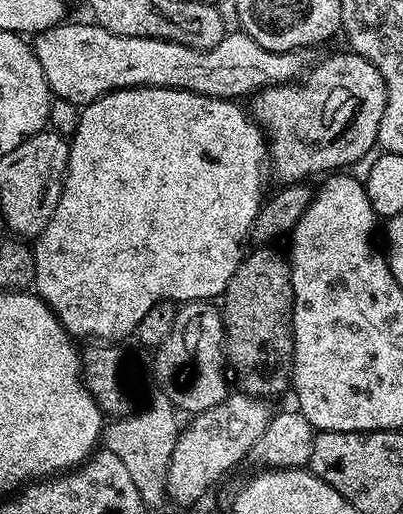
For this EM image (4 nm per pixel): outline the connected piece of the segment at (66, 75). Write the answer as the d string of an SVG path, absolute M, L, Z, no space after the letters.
M66 20L37 35L33 39L32 49L40 60L40 68L44 68L51 95L79 108L114 90L127 90L133 86L163 86L196 92L209 98L242 100L245 94L253 96L265 86L293 83L311 69L309 49L272 52L256 44L252 36L237 33L227 32L220 44L207 50L197 50L172 40L120 36L90 20Z

